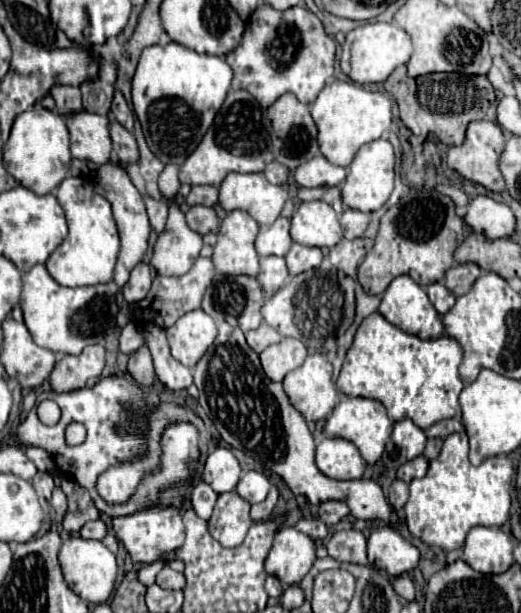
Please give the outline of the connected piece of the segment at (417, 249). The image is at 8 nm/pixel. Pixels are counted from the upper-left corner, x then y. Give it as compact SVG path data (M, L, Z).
M413 190L397 206L389 208L385 212L385 216L381 218L381 228L377 232L375 244L373 244L371 252L365 256L363 264L359 266L359 282L361 282L363 290L371 296L383 294L387 290L389 282L401 274L409 274L419 286L443 282L445 272L453 264L453 252L459 244L461 234L463 234L463 220L455 214L455 202L449 196L443 196L437 190Z

